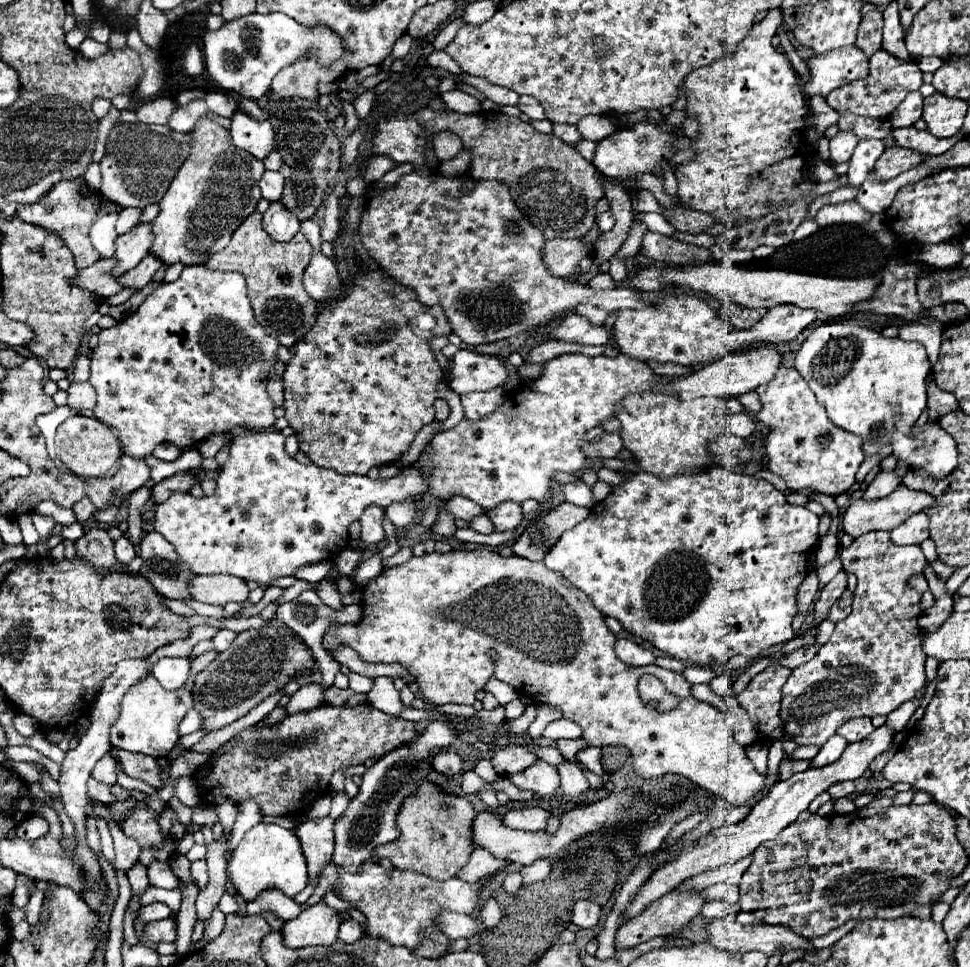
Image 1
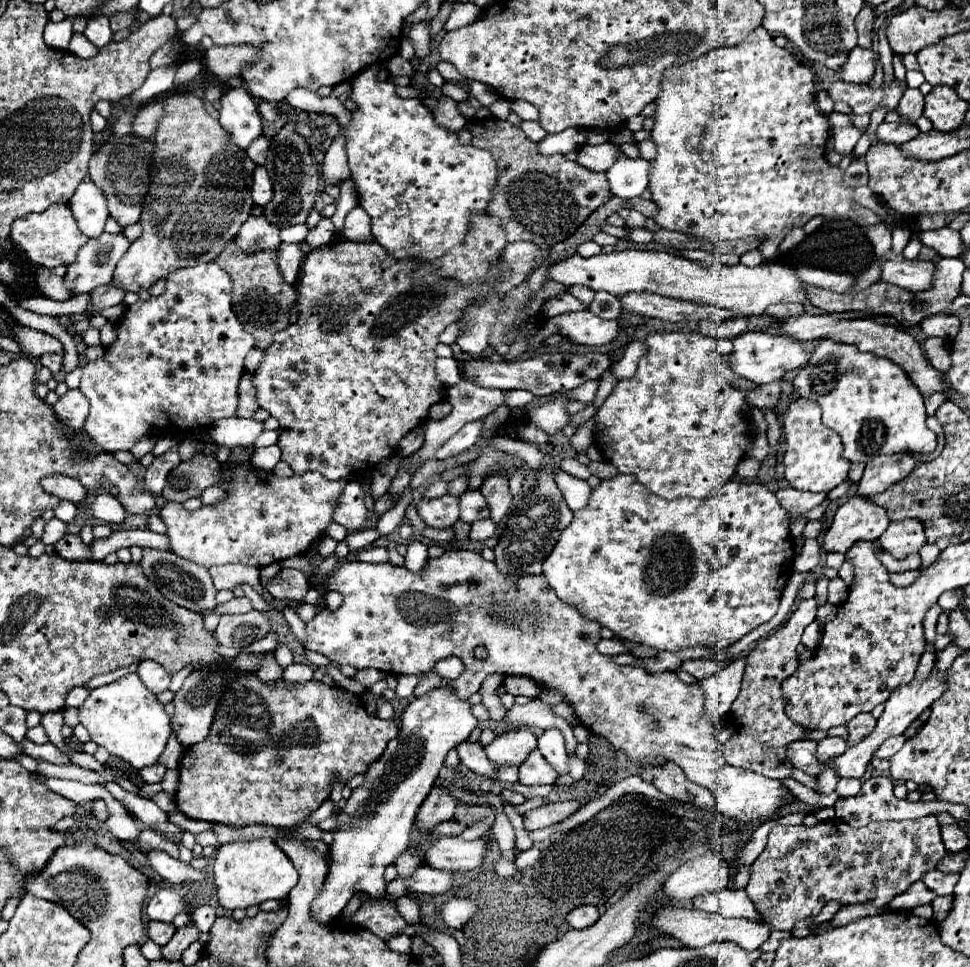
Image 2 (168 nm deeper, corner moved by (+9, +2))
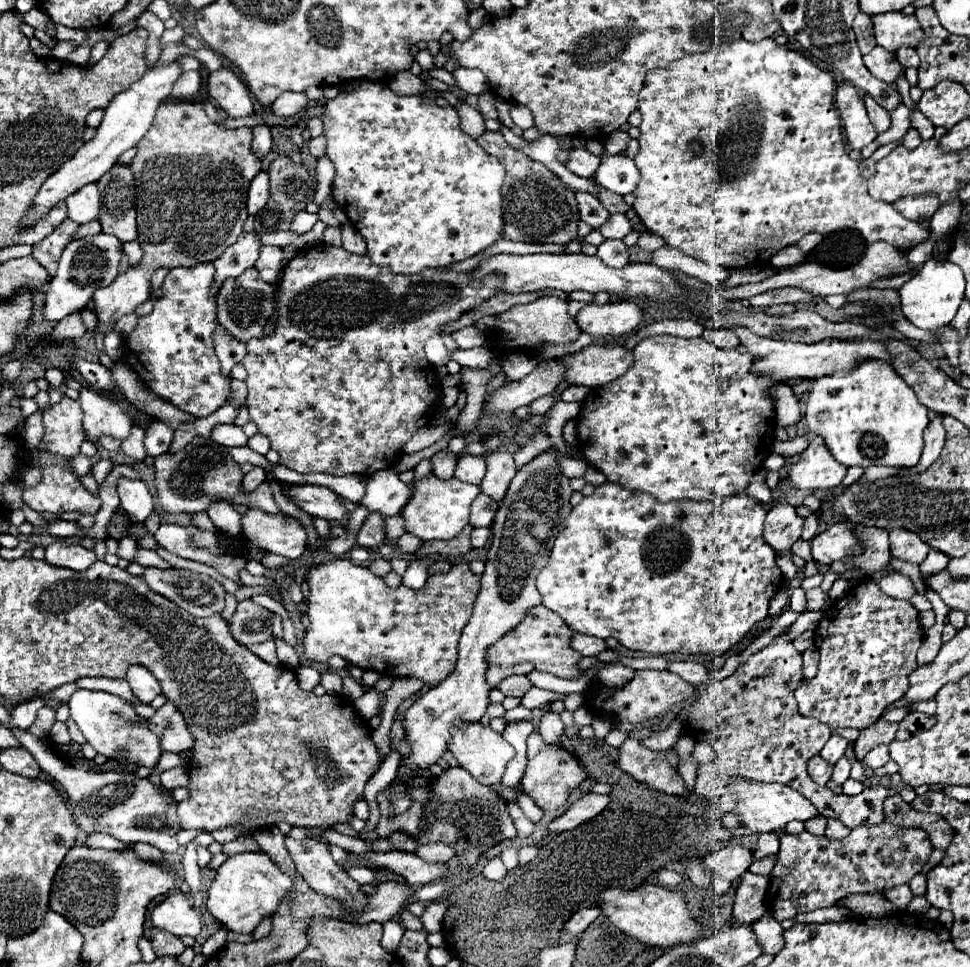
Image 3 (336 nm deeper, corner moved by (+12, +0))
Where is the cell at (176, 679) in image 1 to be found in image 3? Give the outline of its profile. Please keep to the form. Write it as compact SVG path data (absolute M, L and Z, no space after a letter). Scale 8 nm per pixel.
M130 666L126 672L126 682L130 684L132 694L144 704L150 704L160 694L158 680L144 666Z

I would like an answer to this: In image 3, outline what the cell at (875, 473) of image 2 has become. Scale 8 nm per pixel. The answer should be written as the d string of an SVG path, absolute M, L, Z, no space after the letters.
M938 414L936 418L930 420L928 428L926 428L926 436L924 436L924 452L922 452L922 458L920 458L920 464L906 470L902 468L902 474L920 474L924 472L942 452L942 446L944 446L944 426L942 426L942 414Z

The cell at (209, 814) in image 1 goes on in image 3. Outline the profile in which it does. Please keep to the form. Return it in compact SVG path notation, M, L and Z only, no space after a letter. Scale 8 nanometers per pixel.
M286 838L286 848L296 864L296 870L302 874L302 878L308 882L308 886L312 890L316 890L318 894L322 896L332 896L332 898L338 898L344 902L344 906L352 912L360 912L366 904L366 894L362 894L358 890L358 884L334 862L330 849L326 844L318 842L318 840L312 840L312 838L306 838L306 840L292 840L292 838Z

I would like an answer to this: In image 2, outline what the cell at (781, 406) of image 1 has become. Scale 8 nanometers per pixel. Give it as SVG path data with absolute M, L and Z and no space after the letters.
M779 380L781 394L779 402L787 400L785 410L781 412L783 418L783 438L787 444L787 450L783 454L783 466L785 466L785 480L795 490L809 490L809 492L831 492L835 486L839 486L843 480L847 480L847 472L851 462L847 458L841 458L841 438L831 432L821 422L821 408L817 402L809 402L805 398L797 398L793 390L793 382Z

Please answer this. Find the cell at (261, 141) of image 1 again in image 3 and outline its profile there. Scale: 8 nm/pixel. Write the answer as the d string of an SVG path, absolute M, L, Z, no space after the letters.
M222 66L210 74L208 92L230 118L246 118L254 114L246 84L230 68Z

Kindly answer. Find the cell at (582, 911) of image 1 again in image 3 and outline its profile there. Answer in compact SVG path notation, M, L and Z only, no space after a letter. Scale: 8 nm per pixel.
M580 908L580 910L566 922L564 928L566 928L570 934L578 936L578 934L582 934L598 916L600 916L600 910L598 910L598 908Z

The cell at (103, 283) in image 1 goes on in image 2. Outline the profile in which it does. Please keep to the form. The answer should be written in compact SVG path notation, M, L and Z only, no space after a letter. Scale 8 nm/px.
M57 266L57 268L39 268L37 270L37 286L39 290L51 298L51 300L67 300L69 292L65 290L65 270L67 266Z

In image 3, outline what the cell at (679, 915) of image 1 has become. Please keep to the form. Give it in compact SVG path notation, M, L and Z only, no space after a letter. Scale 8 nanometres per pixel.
M732 844L706 856L704 862L712 874L720 874L722 878L734 880L750 868L750 864L754 862L754 850L742 844Z

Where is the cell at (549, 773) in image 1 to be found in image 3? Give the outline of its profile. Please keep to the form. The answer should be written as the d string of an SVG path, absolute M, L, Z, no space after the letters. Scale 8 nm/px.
M534 730L528 738L528 768L522 776L522 790L542 808L542 810L556 810L564 806L572 790L576 790L582 780L586 780L588 774L584 766L564 748L550 746L542 740L542 736Z

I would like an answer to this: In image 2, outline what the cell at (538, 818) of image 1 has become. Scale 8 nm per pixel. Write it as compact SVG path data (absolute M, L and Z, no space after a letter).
M557 802L557 804L545 804L535 810L529 810L523 814L523 824L527 830L547 828L551 824L557 824L571 814L575 814L581 808L579 802Z

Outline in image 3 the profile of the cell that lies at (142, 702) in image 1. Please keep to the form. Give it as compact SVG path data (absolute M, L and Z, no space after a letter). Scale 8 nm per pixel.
M76 690L68 700L70 718L76 722L80 732L86 736L88 744L104 754L106 758L114 758L116 752L124 750L126 758L118 762L132 762L138 766L154 766L160 758L160 740L148 728L144 718L138 718L134 708L120 696L98 692L98 690Z

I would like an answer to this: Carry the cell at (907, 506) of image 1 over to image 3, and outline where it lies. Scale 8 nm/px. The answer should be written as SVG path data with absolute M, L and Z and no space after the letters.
M852 522L834 524L824 534L814 536L810 546L812 546L814 562L824 564L824 566L830 566L836 560L844 560L844 558L860 552Z

